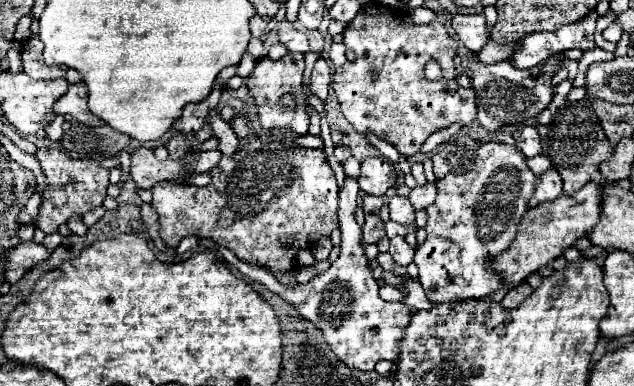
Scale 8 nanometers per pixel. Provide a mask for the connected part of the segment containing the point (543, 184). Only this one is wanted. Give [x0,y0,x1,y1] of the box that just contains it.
[528,168,562,208]

